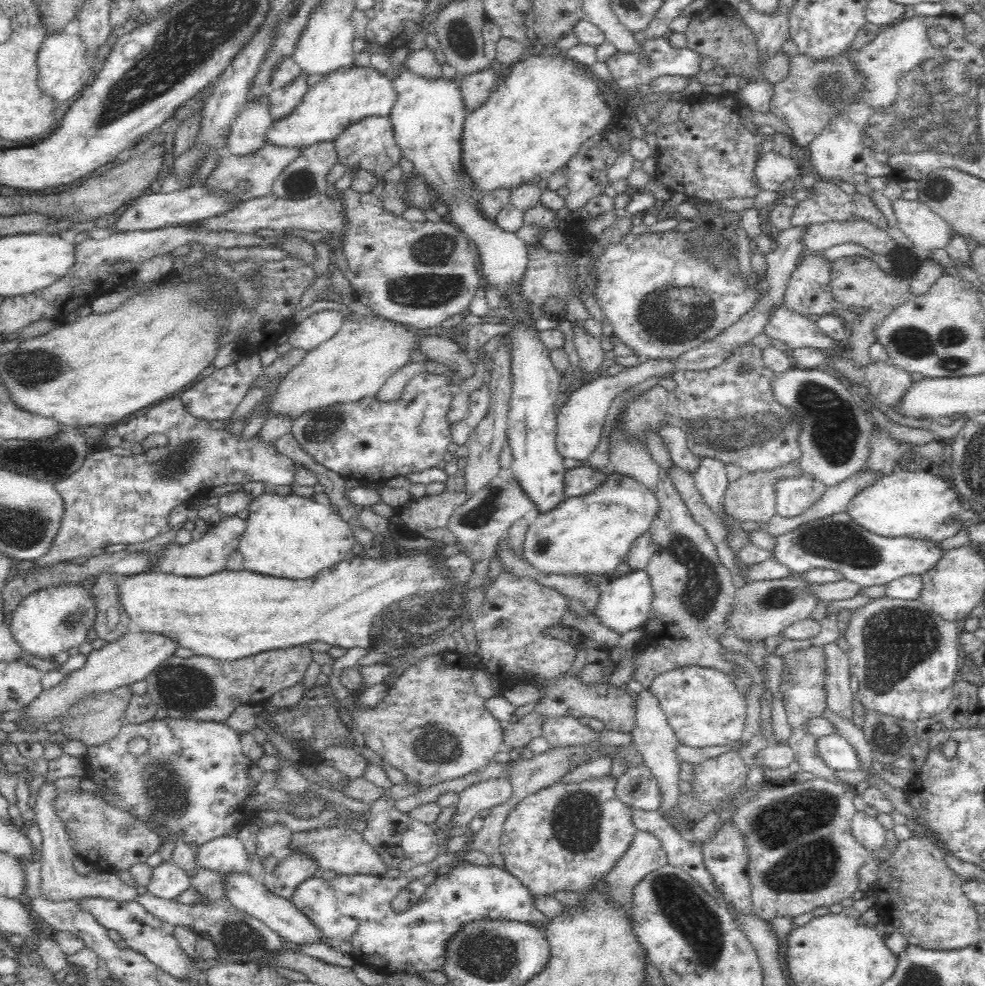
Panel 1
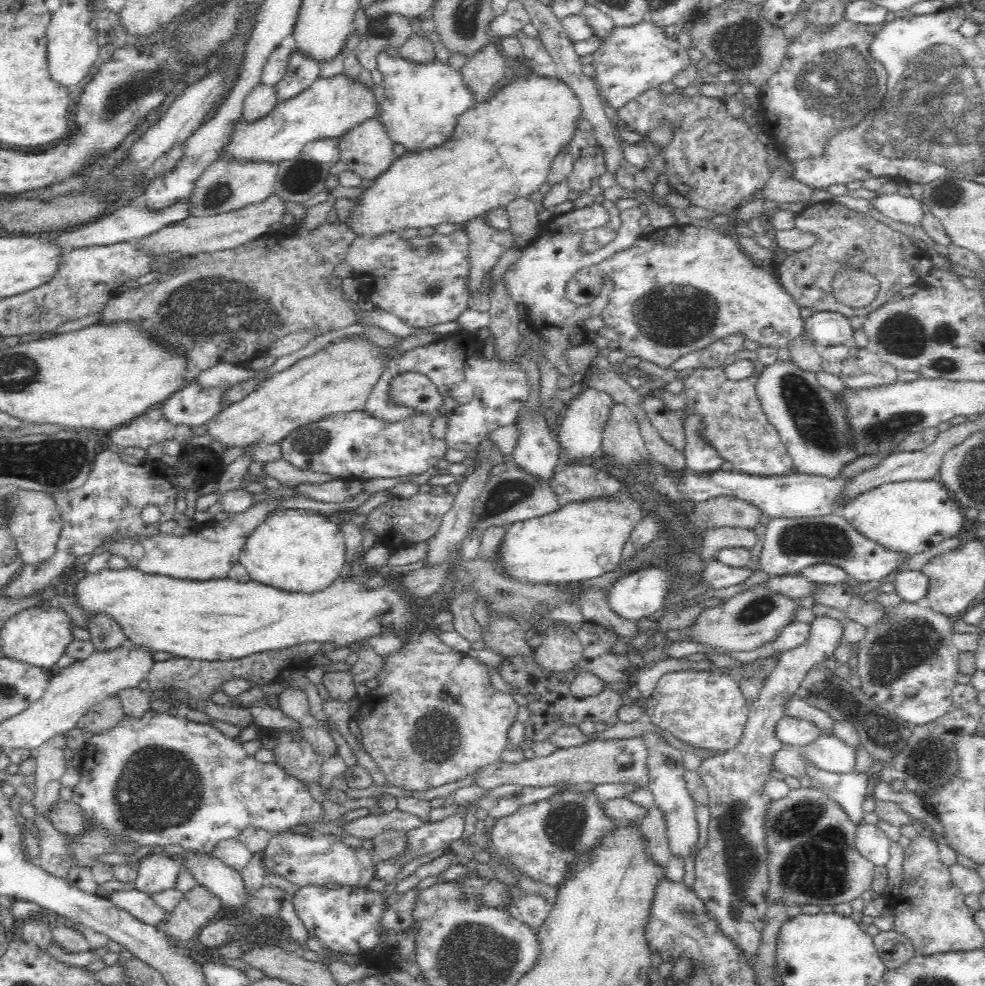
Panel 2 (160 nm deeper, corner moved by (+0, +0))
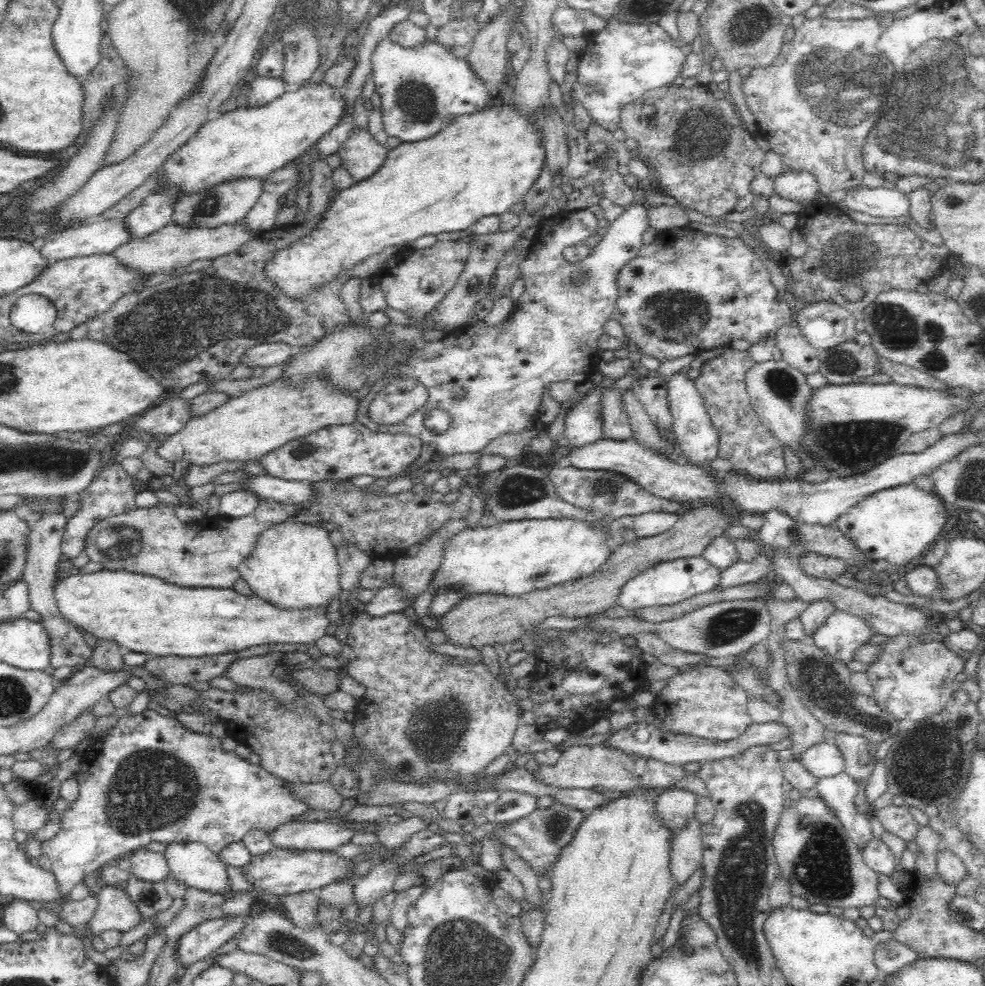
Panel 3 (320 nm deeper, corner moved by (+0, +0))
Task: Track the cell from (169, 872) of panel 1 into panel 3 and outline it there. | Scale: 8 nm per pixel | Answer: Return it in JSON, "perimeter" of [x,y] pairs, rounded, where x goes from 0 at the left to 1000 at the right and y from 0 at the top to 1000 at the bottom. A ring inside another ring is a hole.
{"perimeter":[[[144,860],[136,862],[130,869],[132,885],[146,895],[164,895],[173,890],[174,884],[166,865]]]}

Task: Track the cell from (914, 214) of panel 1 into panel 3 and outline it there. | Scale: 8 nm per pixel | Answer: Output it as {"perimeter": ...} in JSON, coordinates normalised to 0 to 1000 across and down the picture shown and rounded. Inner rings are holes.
{"perimeter":[[[872,188],[861,192],[853,208],[856,212],[877,216],[884,220],[914,221],[924,216],[924,205],[921,198],[909,188],[891,191],[877,191]]]}

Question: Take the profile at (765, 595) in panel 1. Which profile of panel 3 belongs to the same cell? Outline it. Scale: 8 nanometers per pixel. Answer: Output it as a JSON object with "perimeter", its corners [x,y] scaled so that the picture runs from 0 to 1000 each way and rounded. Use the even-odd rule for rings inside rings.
{"perimeter":[[[782,608],[774,609],[739,609],[739,611],[727,611],[719,613],[715,617],[709,617],[692,627],[676,629],[670,633],[663,633],[648,627],[620,627],[613,624],[603,624],[594,632],[593,636],[613,636],[621,638],[629,645],[641,645],[645,641],[661,641],[674,648],[682,657],[713,662],[727,667],[734,665],[751,665],[763,658],[763,655],[775,652],[781,645],[784,637],[784,622],[782,622]]]}

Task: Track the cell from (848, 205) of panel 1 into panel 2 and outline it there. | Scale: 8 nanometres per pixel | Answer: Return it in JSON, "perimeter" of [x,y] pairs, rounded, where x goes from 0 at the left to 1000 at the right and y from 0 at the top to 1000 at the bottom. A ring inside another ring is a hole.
{"perimeter":[[[845,201],[816,210],[806,221],[806,226],[810,233],[826,235],[830,241],[829,248],[809,255],[802,261],[793,261],[787,267],[786,273],[791,278],[791,288],[795,294],[804,299],[812,312],[822,312],[826,317],[849,316],[861,324],[866,320],[879,322],[885,314],[903,306],[916,292],[937,287],[947,273],[943,257],[921,239],[887,223],[883,216],[864,213],[857,207],[846,205]],[[855,270],[883,276],[894,287],[893,297],[883,310],[867,313],[846,300],[845,284],[852,274],[855,274]]]}

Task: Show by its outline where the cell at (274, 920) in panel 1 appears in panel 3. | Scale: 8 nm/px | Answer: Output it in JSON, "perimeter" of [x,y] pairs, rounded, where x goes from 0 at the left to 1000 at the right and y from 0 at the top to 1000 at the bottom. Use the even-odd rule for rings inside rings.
{"perimeter":[[[177,855],[170,858],[166,868],[174,889],[192,900],[232,910],[238,906],[230,876],[222,866],[202,855]]]}

